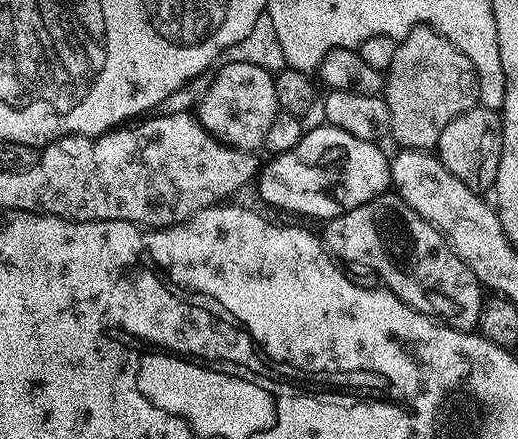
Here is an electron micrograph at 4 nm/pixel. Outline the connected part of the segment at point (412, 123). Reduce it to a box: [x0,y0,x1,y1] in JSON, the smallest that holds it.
[382,25,481,150]

